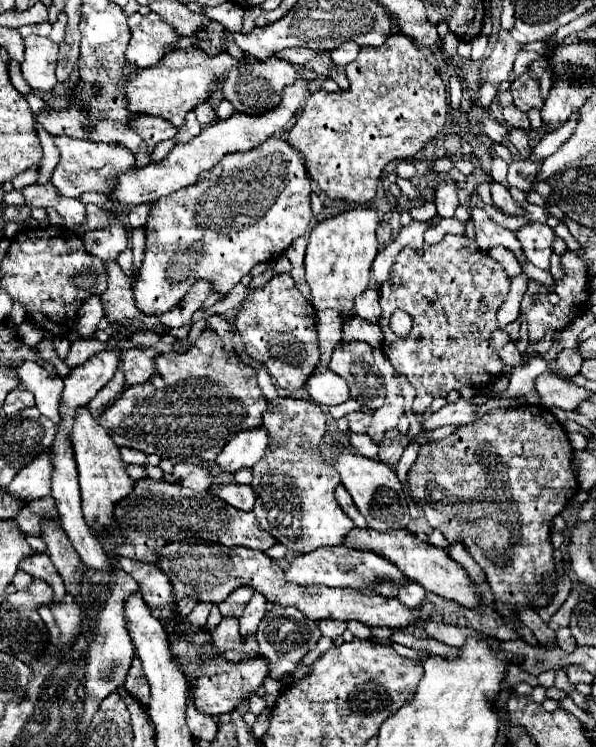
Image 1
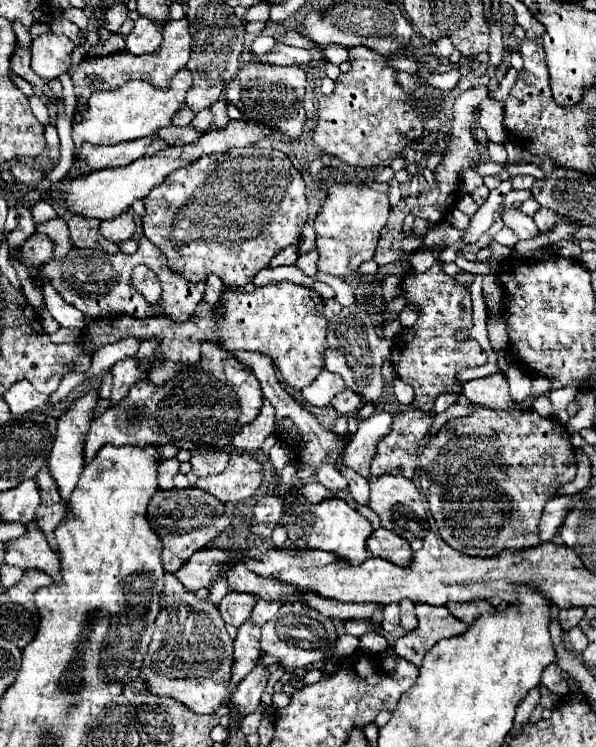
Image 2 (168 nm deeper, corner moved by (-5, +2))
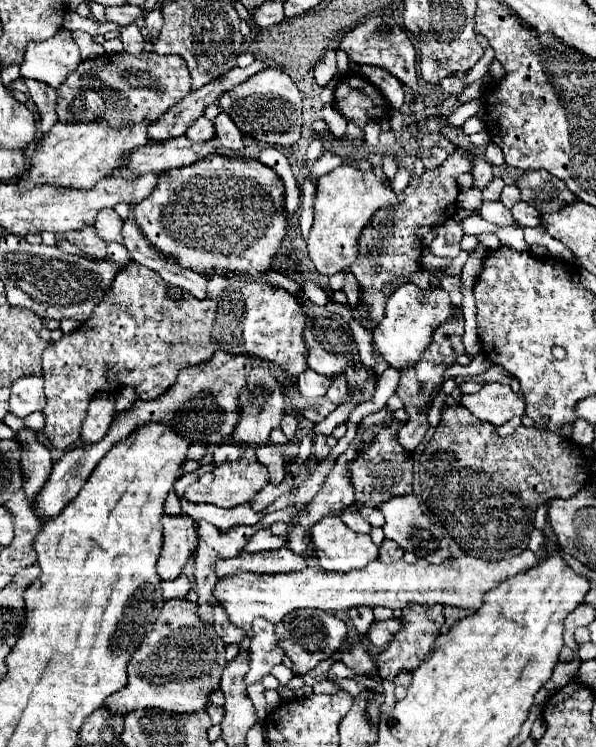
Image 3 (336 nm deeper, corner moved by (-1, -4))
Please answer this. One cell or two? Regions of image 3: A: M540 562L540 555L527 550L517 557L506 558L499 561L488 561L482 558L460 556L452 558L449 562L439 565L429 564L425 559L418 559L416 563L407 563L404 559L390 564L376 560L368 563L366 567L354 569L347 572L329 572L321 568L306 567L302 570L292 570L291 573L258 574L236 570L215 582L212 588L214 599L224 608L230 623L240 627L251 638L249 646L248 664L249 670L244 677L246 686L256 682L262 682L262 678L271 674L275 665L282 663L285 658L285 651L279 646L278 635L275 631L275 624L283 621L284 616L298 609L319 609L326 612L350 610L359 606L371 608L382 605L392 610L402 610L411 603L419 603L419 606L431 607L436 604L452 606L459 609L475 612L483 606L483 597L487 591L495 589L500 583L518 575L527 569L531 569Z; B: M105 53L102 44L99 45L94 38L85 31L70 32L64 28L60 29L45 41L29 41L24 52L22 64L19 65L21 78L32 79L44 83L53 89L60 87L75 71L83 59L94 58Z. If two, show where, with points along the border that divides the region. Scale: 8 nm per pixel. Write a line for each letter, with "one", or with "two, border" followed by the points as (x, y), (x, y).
A: two, border (274, 624), (266, 618), (256, 618), (252, 622), (251, 637)
B: two, border (72, 32), (71, 38), (77, 45), (82, 59)

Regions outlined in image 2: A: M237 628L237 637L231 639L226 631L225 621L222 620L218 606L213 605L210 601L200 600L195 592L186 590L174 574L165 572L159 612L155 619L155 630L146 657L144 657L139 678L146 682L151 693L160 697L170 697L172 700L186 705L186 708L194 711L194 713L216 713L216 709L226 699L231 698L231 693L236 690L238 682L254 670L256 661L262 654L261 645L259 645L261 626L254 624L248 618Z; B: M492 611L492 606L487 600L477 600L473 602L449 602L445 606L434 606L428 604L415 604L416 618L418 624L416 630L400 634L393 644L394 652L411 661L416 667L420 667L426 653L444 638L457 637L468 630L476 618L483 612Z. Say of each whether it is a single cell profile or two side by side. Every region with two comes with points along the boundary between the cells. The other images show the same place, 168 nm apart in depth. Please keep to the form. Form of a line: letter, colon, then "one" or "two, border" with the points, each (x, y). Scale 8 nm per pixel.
A: two, border (233, 639), (233, 663), (228, 686), (230, 694)
B: two, border (445, 605), (454, 615), (468, 625)

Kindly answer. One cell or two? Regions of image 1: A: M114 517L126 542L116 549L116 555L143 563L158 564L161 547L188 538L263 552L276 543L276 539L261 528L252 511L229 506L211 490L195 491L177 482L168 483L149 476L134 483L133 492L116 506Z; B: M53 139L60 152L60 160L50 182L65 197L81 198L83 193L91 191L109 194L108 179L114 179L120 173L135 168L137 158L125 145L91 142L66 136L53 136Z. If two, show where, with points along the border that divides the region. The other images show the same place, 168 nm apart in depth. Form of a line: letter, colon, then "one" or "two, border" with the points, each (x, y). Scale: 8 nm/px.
A: one
B: one

